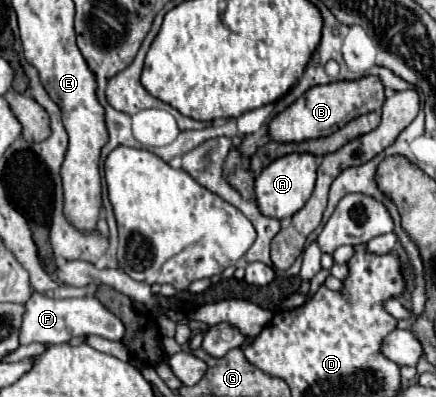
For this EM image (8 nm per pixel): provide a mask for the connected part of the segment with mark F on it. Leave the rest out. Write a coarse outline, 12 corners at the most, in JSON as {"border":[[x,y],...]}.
{"border":[[96,297],[24,303],[20,345],[80,335],[120,341],[122,321]]}

